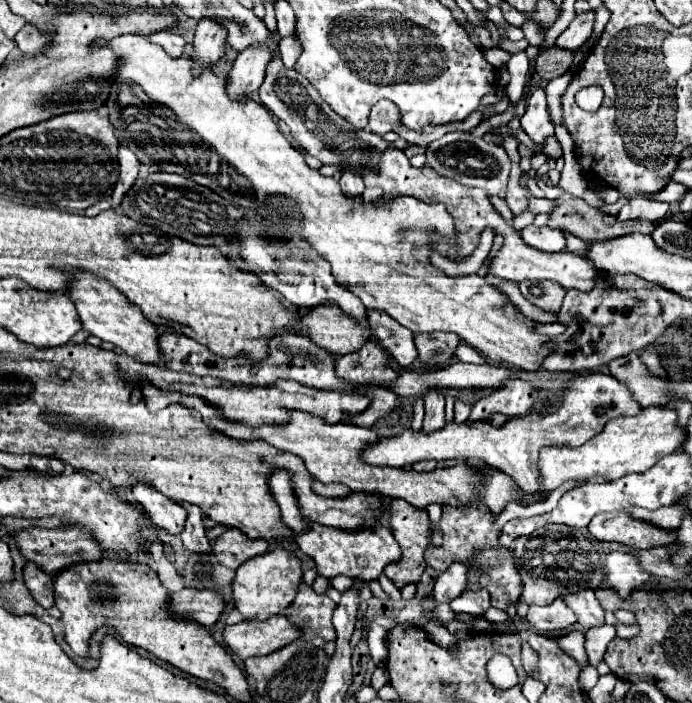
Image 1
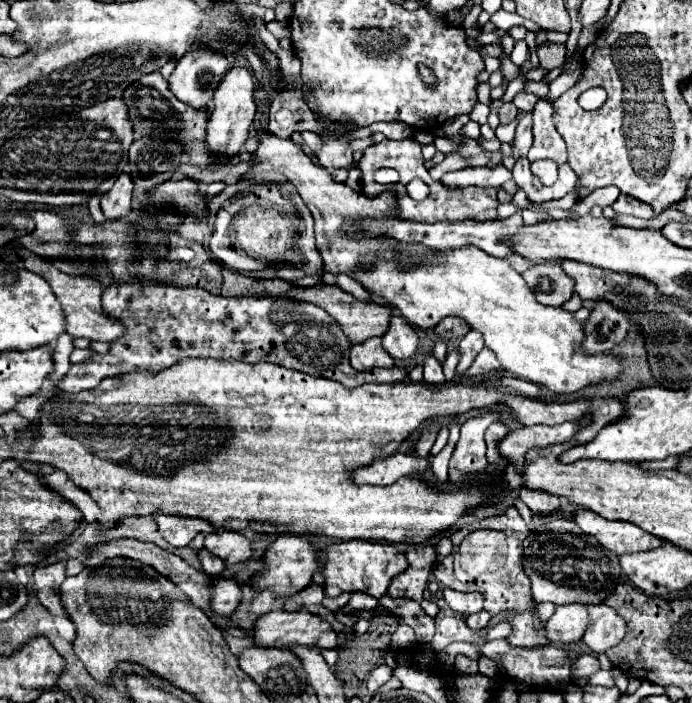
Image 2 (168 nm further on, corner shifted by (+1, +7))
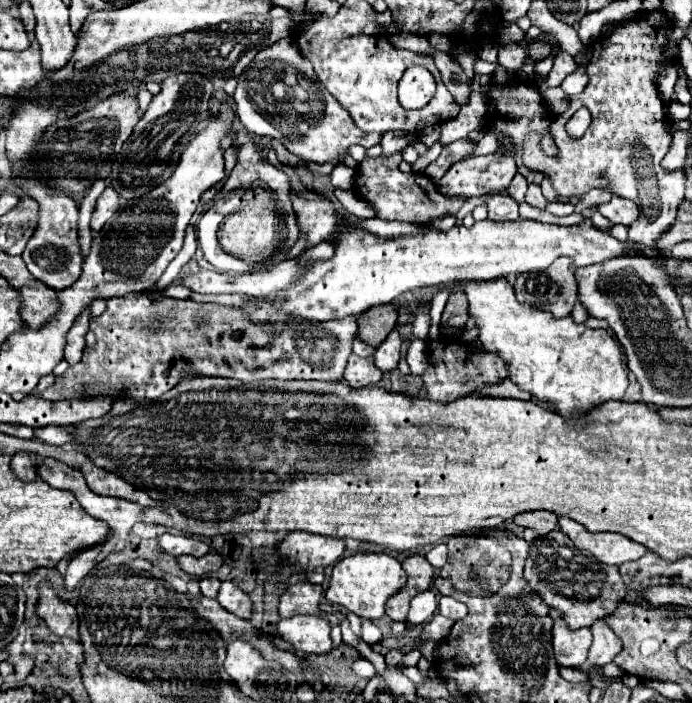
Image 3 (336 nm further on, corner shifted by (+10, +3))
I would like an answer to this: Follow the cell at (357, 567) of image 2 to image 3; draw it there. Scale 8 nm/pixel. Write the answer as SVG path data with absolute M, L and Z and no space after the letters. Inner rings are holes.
M356 552L352 556L340 558L330 574L328 588L326 588L326 600L332 604L344 606L348 612L354 612L362 618L376 620L384 616L384 604L386 600L398 592L406 584L406 572L402 570L400 562L384 552Z

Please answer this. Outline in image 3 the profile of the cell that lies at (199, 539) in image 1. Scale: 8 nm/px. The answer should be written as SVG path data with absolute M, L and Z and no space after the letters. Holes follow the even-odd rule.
M206 576L200 580L200 592L204 596L210 596L214 598L218 594L218 588L220 588L220 580L218 578L212 578L212 576Z

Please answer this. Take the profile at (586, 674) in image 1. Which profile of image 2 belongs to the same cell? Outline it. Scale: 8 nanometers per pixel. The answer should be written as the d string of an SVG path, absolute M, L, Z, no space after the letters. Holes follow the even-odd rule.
M599 670L599 672L595 672L591 678L589 678L589 684L599 684L599 686L615 686L615 682L613 682L613 676L609 674L609 672L605 672L605 670Z

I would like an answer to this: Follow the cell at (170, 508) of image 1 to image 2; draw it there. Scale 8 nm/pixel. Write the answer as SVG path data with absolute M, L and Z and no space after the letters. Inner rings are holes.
M157 514L153 516L155 522L159 524L159 532L161 536L175 548L185 548L191 544L191 540L195 538L197 532L203 534L211 534L215 528L211 524L207 524L205 520L199 518L181 518L181 516L165 516L165 514Z

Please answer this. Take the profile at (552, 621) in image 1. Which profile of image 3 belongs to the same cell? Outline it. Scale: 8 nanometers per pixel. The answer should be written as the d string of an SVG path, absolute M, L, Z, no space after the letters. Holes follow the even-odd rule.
M562 618L554 620L552 646L554 646L554 658L560 666L580 668L586 662L590 644L592 644L590 628L570 630Z

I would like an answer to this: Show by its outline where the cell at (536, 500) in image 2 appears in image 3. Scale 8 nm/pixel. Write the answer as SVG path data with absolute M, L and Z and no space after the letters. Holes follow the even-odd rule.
M532 510L532 512L522 512L518 516L514 516L514 522L522 528L534 528L540 536L548 534L554 524L556 524L558 516L554 516L554 512L548 510Z

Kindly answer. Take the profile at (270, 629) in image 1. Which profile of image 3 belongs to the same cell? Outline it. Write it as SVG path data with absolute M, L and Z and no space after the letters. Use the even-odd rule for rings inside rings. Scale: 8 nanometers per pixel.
M292 616L282 618L278 624L278 634L294 646L300 654L324 654L334 648L330 640L330 624L316 616Z

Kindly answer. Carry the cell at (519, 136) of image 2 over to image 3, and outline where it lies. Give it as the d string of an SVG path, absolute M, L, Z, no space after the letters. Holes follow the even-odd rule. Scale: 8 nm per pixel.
M506 136L506 140L502 142L502 146L488 156L470 156L462 162L456 162L454 166L450 166L450 170L436 182L438 190L446 196L482 196L482 194L500 194L502 190L506 190L516 174L516 150L514 150L514 142L510 136Z

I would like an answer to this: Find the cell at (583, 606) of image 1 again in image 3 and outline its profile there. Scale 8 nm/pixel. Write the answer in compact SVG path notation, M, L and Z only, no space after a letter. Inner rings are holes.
M594 620L590 630L594 634L594 640L592 640L592 646L590 646L590 652L588 652L588 662L600 668L600 666L612 662L612 658L622 650L622 642L606 626L604 620Z

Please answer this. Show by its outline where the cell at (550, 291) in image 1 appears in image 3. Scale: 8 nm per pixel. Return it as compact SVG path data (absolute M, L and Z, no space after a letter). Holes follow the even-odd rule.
M556 260L542 272L526 272L516 278L518 302L552 312L556 318L568 316L576 304L578 286L570 260Z

